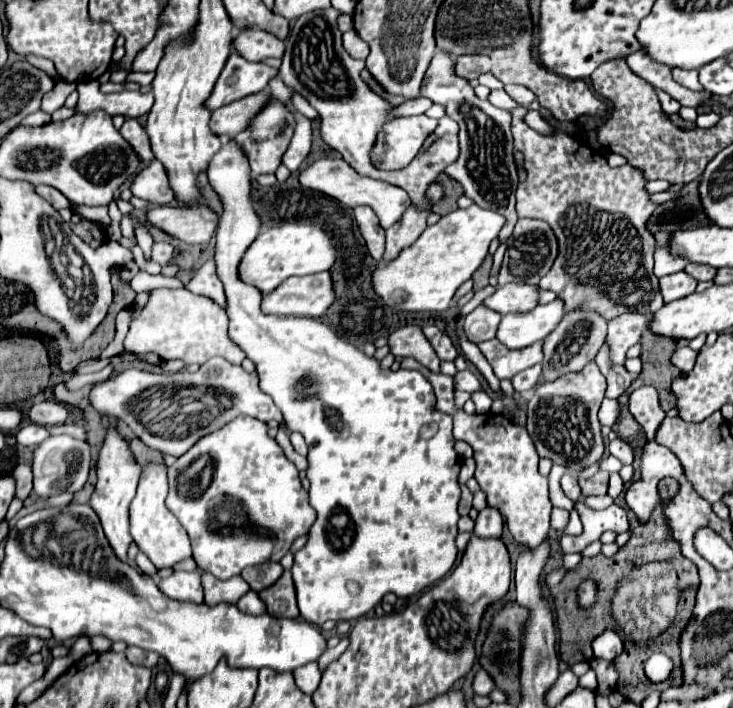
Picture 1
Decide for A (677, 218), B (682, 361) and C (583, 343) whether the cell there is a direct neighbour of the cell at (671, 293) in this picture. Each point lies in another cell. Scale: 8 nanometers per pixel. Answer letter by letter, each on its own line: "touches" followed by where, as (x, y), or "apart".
A: apart
B: apart
C: apart

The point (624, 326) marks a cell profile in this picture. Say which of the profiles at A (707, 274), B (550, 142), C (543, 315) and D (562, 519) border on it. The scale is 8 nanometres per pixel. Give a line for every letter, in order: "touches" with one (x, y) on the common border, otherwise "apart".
A: apart
B: touches (630, 312)
C: apart
D: apart

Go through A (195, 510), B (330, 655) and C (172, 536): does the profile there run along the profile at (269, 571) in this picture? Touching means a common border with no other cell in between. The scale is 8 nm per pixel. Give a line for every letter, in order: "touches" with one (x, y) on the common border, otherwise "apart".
A: touches (257, 564)
B: apart
C: apart

